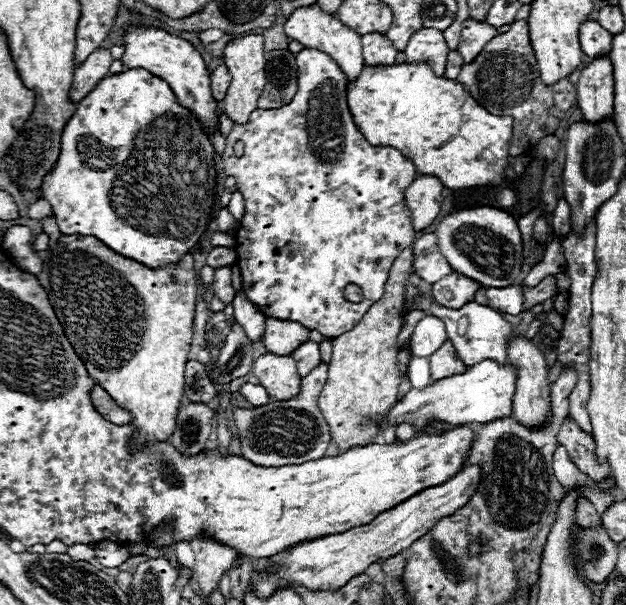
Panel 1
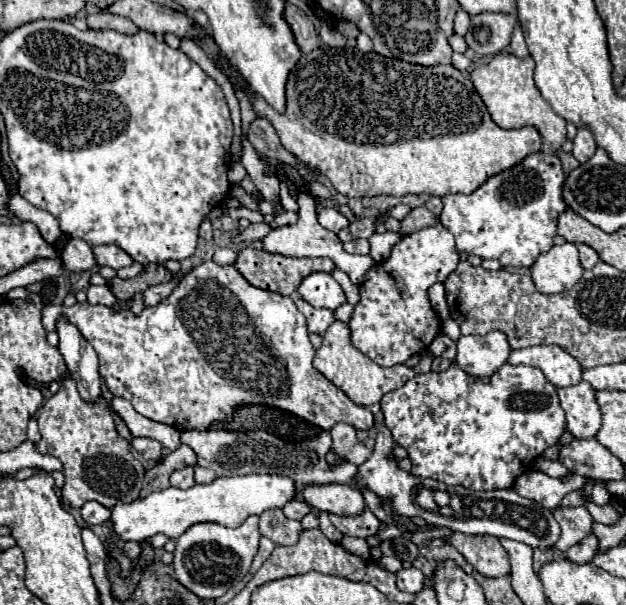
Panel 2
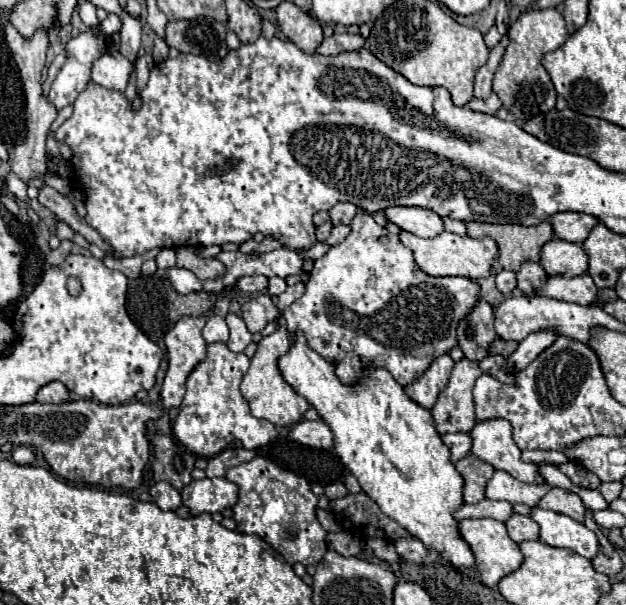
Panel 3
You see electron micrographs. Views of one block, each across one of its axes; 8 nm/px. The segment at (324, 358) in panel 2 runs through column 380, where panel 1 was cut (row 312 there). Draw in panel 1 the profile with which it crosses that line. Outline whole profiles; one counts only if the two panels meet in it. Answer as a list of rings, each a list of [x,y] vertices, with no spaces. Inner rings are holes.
[[[398,256],[388,274],[384,296],[368,308],[368,312],[364,314],[364,318],[358,322],[356,328],[332,340],[328,382],[320,394],[318,406],[330,426],[332,440],[338,448],[372,444],[380,434],[378,428],[380,416],[388,414],[388,410],[396,402],[400,376],[396,370],[398,352],[394,350],[394,344],[402,330],[400,306],[404,302],[408,276],[410,270],[406,270],[406,260]]]

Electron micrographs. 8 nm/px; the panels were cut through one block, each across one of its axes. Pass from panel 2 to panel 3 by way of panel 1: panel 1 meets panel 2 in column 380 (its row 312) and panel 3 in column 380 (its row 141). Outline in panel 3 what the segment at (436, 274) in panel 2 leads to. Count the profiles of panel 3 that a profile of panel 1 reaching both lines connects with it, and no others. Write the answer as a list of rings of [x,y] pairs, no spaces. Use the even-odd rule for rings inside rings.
[[[360,210],[350,222],[350,236],[314,262],[306,292],[284,310],[284,318],[288,332],[304,332],[310,348],[334,362],[336,376],[344,384],[356,382],[364,366],[380,366],[386,368],[398,384],[406,386],[420,376],[436,356],[448,354],[456,346],[458,322],[472,310],[478,294],[480,288],[470,278],[434,278],[420,272],[412,252],[400,244],[398,236],[378,226],[368,212]],[[382,236],[386,236],[388,242],[380,242]]]

